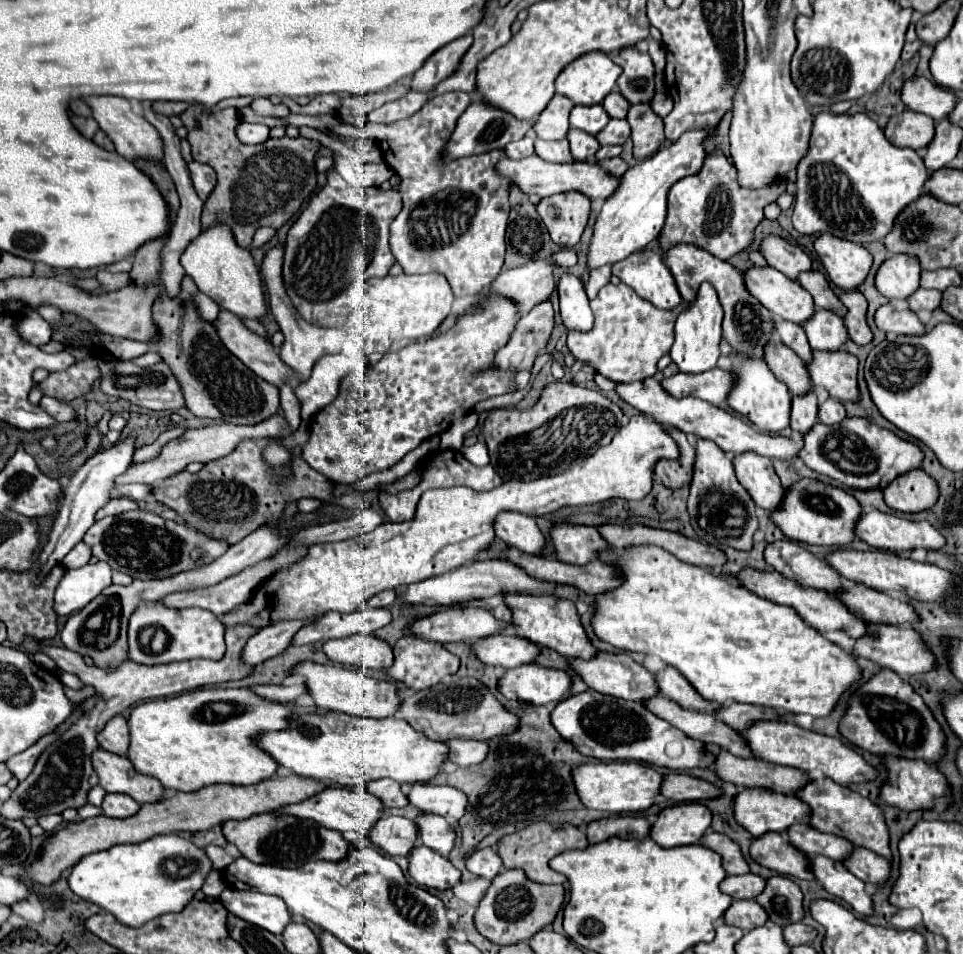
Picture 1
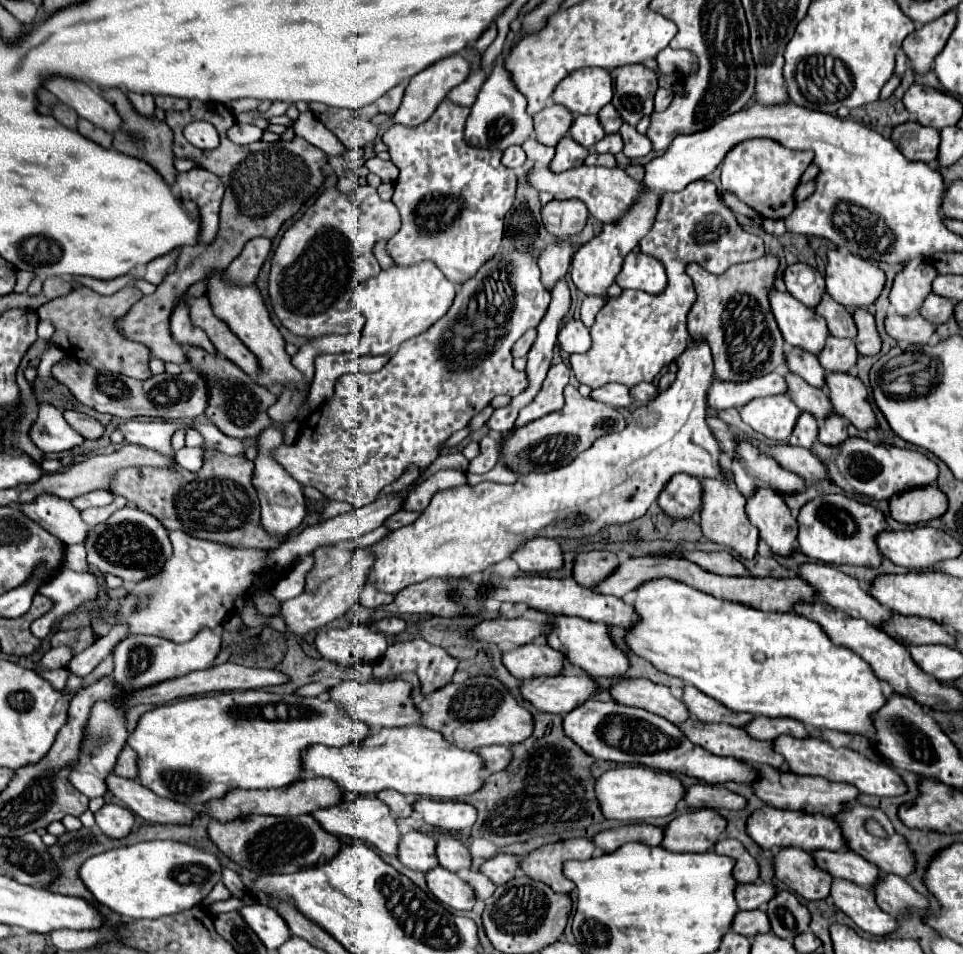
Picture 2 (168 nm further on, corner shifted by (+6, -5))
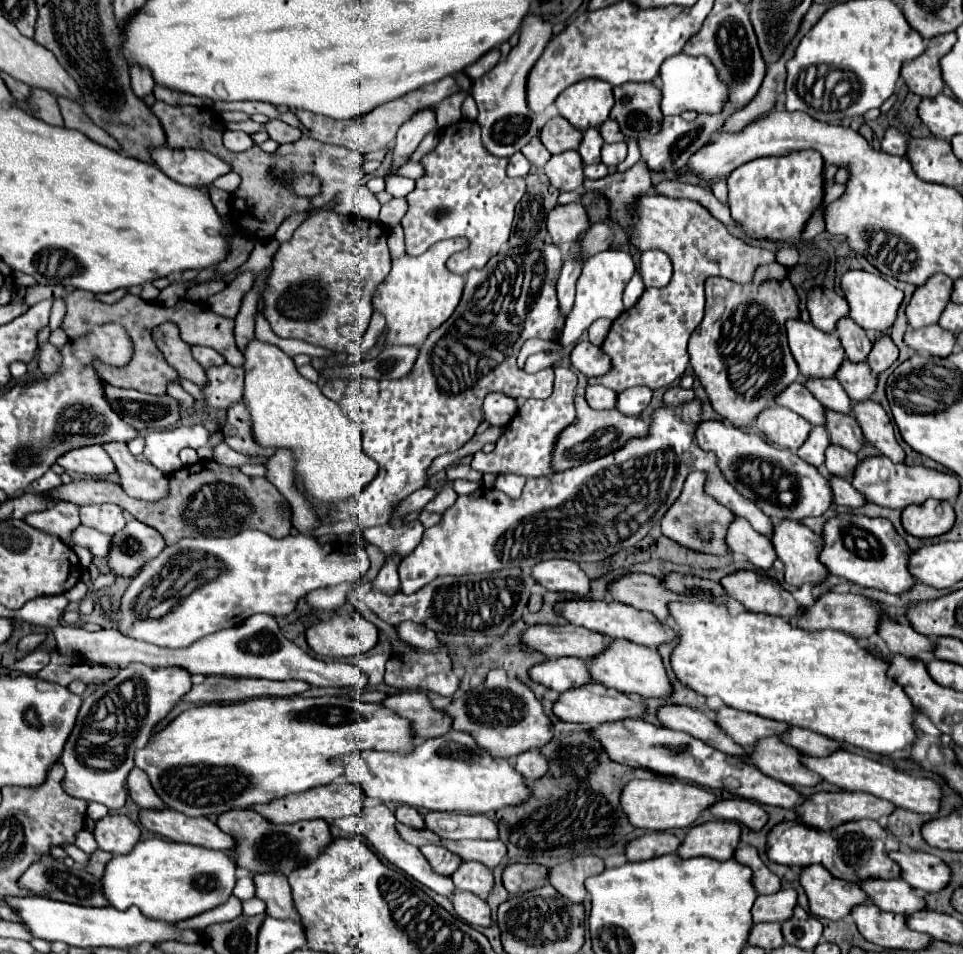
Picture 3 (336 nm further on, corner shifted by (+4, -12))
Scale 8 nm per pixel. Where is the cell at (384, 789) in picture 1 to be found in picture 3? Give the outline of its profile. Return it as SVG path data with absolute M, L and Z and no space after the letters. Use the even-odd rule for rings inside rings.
M399 806L395 810L395 818L397 822L405 824L405 826L411 826L415 830L423 830L425 828L425 822L423 822L423 816L415 810L415 808L409 808L409 806Z

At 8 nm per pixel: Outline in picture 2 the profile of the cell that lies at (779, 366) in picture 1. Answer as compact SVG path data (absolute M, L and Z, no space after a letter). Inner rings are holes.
M785 371L785 381L789 385L789 397L801 411L809 411L817 419L825 419L831 413L831 403L825 389L811 387L791 371Z

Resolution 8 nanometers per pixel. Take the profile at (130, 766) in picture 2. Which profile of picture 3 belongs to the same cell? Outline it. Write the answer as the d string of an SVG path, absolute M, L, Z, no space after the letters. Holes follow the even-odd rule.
M133 768L129 772L127 786L129 786L129 796L139 808L145 808L145 810L165 810L167 808L165 802L155 794L147 774L141 768Z

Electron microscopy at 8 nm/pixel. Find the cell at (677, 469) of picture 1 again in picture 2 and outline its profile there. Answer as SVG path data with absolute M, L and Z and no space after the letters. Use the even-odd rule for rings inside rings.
M679 473L677 479L669 479L657 503L671 517L695 517L701 507L701 481L693 475Z

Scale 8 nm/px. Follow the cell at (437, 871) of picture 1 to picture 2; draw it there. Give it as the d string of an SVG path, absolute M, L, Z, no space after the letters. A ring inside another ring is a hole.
M437 865L433 871L425 873L427 887L429 891L445 905L459 909L459 911L469 911L475 905L475 893L473 889L459 879L455 873L445 871L441 865Z

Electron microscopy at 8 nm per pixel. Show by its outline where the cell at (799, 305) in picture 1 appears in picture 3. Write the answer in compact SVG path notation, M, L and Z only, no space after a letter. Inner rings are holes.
M801 320L787 322L789 348L795 356L801 376L811 378L833 378L845 360L845 350L837 334L817 330L813 324Z

